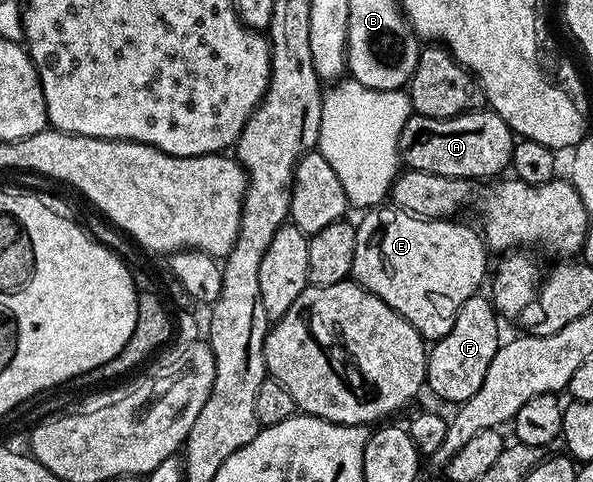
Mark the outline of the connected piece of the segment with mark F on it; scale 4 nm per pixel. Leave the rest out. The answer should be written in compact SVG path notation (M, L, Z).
M464 296L459 310L453 314L453 331L449 331L449 335L430 346L425 385L443 401L462 403L477 395L477 387L481 387L481 382L485 380L485 371L489 371L489 363L493 363L493 355L497 355L499 350L501 317L495 310L492 298L483 296Z

